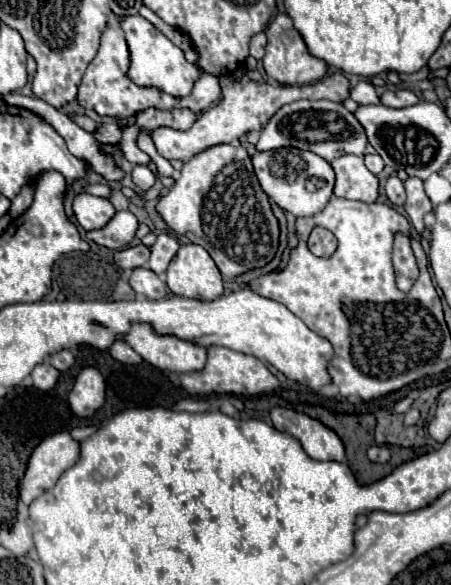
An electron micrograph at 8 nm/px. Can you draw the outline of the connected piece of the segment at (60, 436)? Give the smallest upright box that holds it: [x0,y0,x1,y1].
[20,432,80,504]

